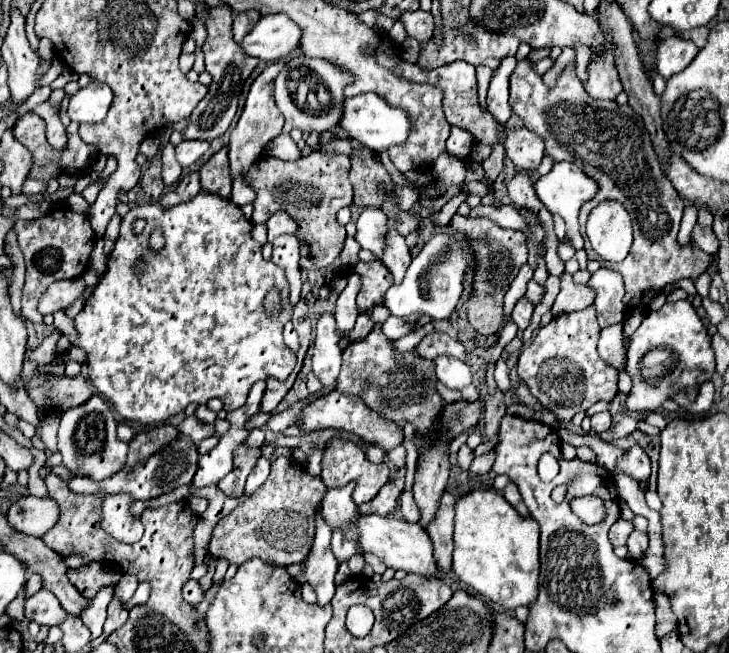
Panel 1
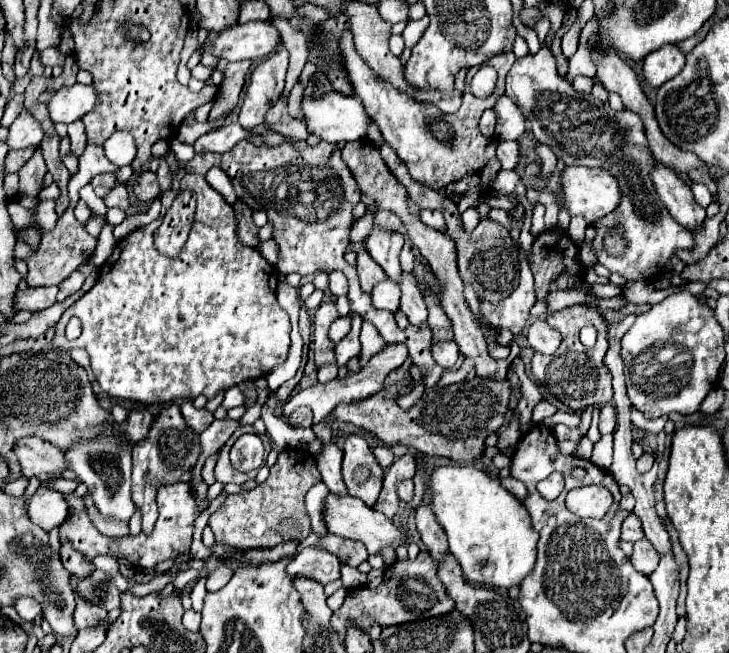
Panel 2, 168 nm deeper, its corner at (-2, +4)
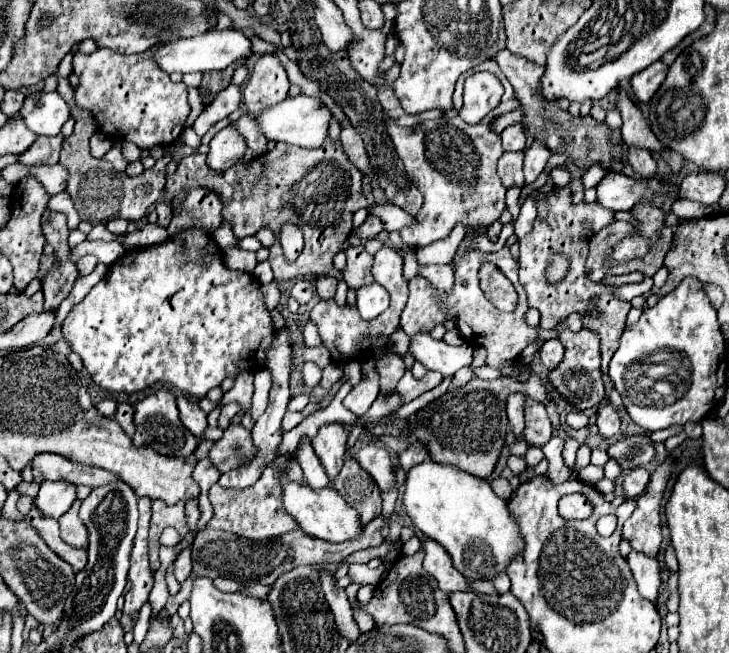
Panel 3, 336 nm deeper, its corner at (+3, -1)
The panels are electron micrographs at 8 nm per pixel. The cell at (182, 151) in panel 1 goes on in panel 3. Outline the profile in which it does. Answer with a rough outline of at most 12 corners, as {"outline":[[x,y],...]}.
{"outline":[[226,127],[210,141],[206,163],[226,171],[244,157],[246,139]]}

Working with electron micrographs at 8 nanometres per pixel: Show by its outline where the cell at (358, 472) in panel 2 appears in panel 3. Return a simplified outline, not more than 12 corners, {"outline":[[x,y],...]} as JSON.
{"outline":[[346,459],[332,487],[368,525],[382,511],[376,481]]}

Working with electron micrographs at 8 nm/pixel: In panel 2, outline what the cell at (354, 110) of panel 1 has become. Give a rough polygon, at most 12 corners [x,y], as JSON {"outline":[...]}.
{"outline":[[357,96],[305,98],[309,134],[325,142],[367,138],[373,118]]}

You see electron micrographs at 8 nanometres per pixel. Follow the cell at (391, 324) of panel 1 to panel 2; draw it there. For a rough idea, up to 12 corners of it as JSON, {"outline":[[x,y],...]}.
{"outline":[[351,316],[331,324],[329,338],[339,342],[351,330]]}

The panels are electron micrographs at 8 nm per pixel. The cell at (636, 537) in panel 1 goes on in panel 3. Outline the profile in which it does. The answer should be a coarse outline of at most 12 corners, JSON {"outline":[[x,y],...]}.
{"outline":[[632,551],[628,563],[640,595],[656,605],[658,561]]}

